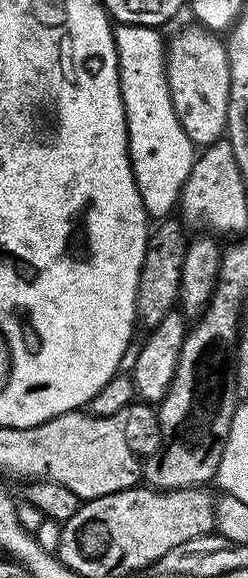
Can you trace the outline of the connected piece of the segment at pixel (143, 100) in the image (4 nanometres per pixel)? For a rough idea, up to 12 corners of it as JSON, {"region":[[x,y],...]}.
{"region":[[158,27],[113,32],[143,208],[174,213],[195,157]]}

